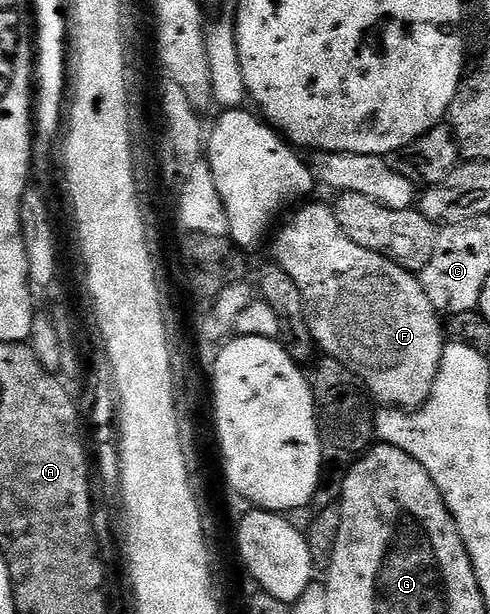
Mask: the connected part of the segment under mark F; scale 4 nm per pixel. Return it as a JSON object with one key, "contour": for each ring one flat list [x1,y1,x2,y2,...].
{"contour":[[311,203,304,205,309,207,301,206,301,211,280,232,275,232,276,244,272,247,271,258,279,267,286,269,286,273,290,273,298,284,308,308,315,346,321,347,325,356,349,367,368,388,377,404,392,409,424,406,434,389,446,346,446,331,436,306,430,297,426,297,426,289,422,289,419,278,413,272,384,255,362,249,362,245,354,245,354,241,342,233,331,206]]}

